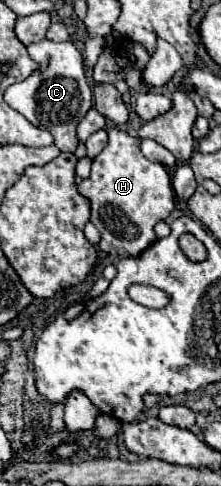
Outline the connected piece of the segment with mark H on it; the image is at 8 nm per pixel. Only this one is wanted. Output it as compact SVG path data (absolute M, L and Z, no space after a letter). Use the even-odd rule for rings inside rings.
M111 129L107 147L93 159L89 179L79 183L79 193L91 203L91 223L99 229L99 249L117 257L139 255L155 237L155 223L167 219L175 207L175 195L167 169L143 157L139 139Z

